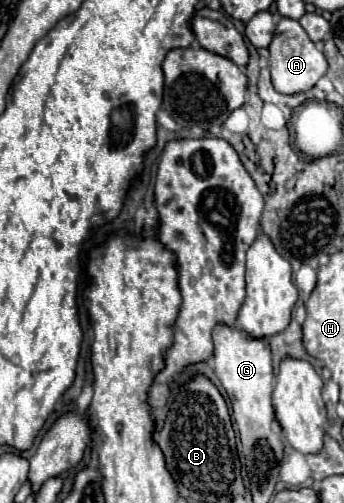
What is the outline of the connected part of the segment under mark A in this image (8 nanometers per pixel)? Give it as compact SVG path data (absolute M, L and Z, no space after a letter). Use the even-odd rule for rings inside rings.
M282 18L276 26L276 34L272 44L268 46L270 50L270 74L272 74L272 84L280 94L298 94L310 90L324 74L326 74L326 56L318 52L316 44L308 38L306 30L300 26L298 20L292 18Z

